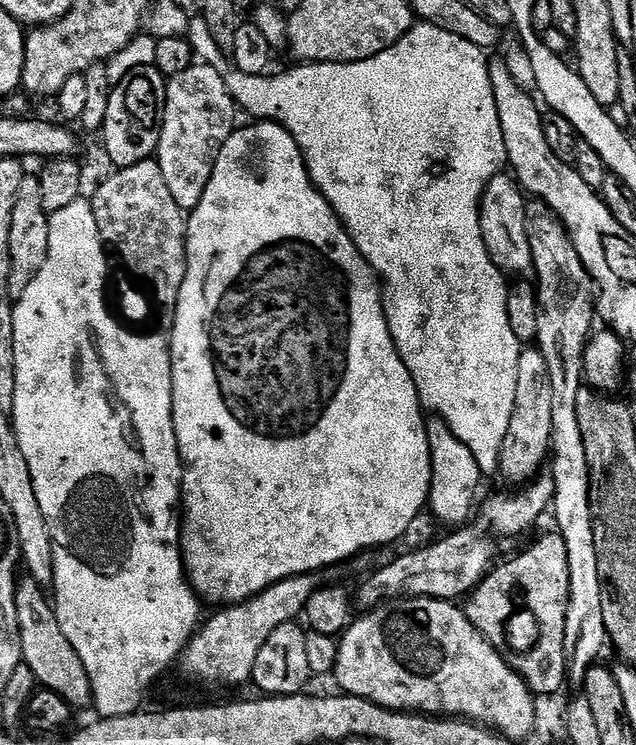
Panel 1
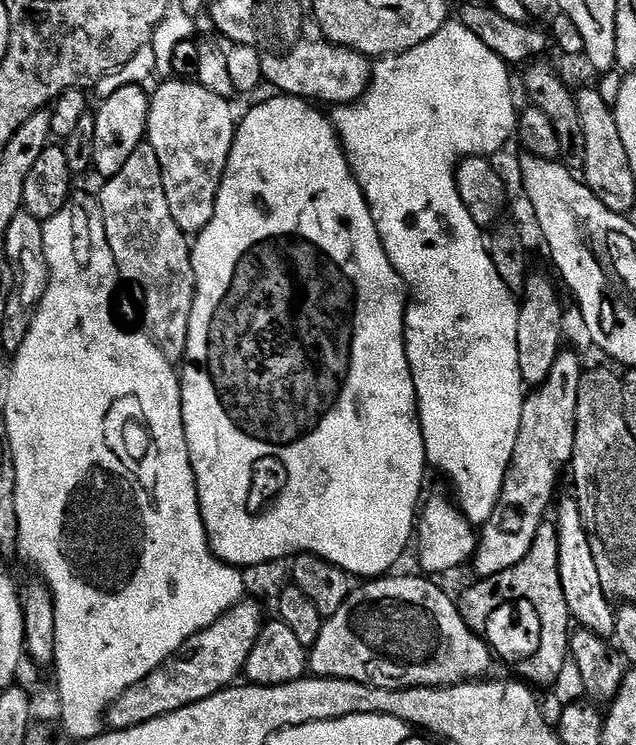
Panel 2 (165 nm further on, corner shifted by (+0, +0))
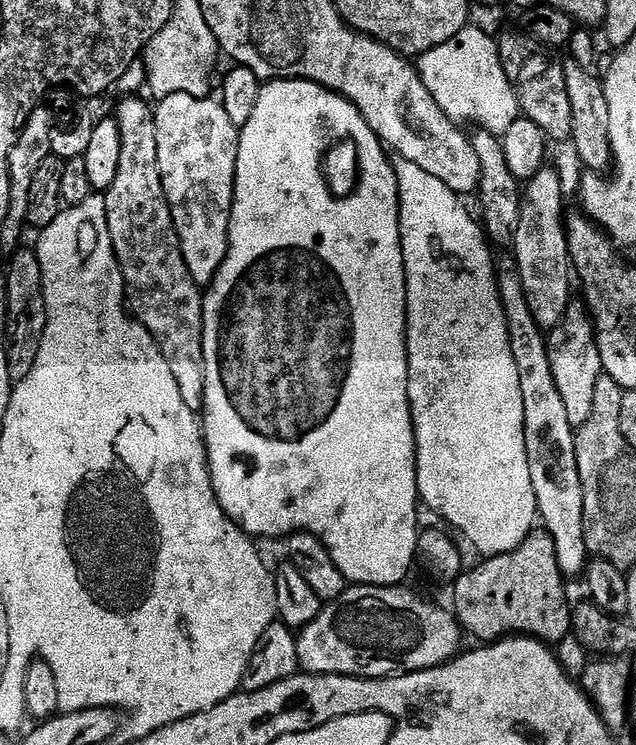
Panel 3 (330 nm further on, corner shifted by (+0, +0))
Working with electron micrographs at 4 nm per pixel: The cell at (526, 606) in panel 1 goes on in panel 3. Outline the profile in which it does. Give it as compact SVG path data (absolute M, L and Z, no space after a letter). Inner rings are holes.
M533 530L514 550L479 562L473 572L465 571L451 585L451 607L467 635L477 636L480 642L495 642L509 634L557 642L569 635L570 608L564 605L566 580L554 554L554 538L548 532Z

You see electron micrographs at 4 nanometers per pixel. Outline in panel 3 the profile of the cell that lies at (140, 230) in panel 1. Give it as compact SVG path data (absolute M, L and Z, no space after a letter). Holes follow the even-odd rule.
M140 100L122 101L120 113L115 113L114 119L120 125L120 161L114 182L103 193L103 197L110 242L124 279L126 304L131 315L154 338L162 358L166 358L166 366L170 366L170 374L174 374L182 402L186 402L192 412L199 413L204 405L204 301L201 289L188 277L186 264L180 254L180 243L172 225L172 211L164 197L164 187L156 165L156 121L150 108Z

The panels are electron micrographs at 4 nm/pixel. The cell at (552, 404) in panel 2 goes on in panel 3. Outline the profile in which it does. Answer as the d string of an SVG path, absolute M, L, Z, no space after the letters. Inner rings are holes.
M569 303L559 322L547 333L546 343L554 386L558 388L558 394L562 394L566 418L573 426L584 424L590 416L594 386L602 375L602 369L600 355L596 349L594 325L583 303Z

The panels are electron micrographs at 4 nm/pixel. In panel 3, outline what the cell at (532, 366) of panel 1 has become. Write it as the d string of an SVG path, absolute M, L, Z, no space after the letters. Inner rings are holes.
M549 166L541 167L532 180L523 185L520 193L520 213L516 222L516 228L512 234L510 251L516 255L514 271L520 280L524 291L524 298L529 309L536 318L541 329L550 330L559 322L562 314L570 303L568 297L568 272L570 276L570 261L568 258L568 236L566 222L560 214L564 210L564 188L560 185L560 176Z

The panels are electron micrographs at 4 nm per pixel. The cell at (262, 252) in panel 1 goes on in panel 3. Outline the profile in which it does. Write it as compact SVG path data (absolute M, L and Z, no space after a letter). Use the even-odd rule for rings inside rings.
M270 80L256 96L252 104L252 113L248 116L244 128L239 129L236 142L236 181L232 191L232 213L228 219L228 253L217 268L212 283L207 285L203 293L204 301L204 405L202 407L202 435L204 447L208 450L208 472L212 475L214 494L226 515L235 521L249 537L280 536L287 538L293 532L309 532L317 536L332 555L336 569L345 581L353 585L378 584L381 586L400 586L408 576L408 567L414 564L416 556L416 504L418 508L418 493L416 491L415 436L412 430L412 416L408 409L407 398L407 357L404 351L404 256L400 253L400 191L397 190L396 169L393 161L388 161L389 153L383 144L370 130L370 126L362 118L362 114L344 96L331 92L309 80Z

